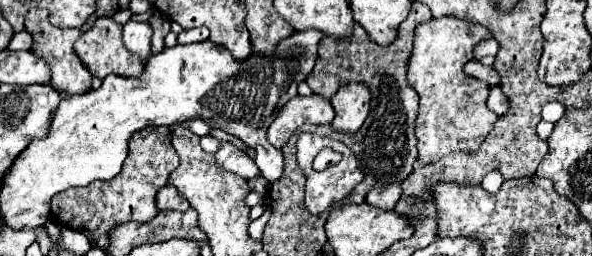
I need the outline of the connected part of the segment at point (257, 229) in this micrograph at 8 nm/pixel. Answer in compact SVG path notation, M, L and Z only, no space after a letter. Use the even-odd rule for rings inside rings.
M265 197L265 199L263 199L263 203L267 205L267 207L265 207L265 213L263 213L259 219L251 221L251 225L249 225L249 235L251 235L253 239L261 239L261 235L263 235L263 229L265 229L265 217L269 215L269 199Z

